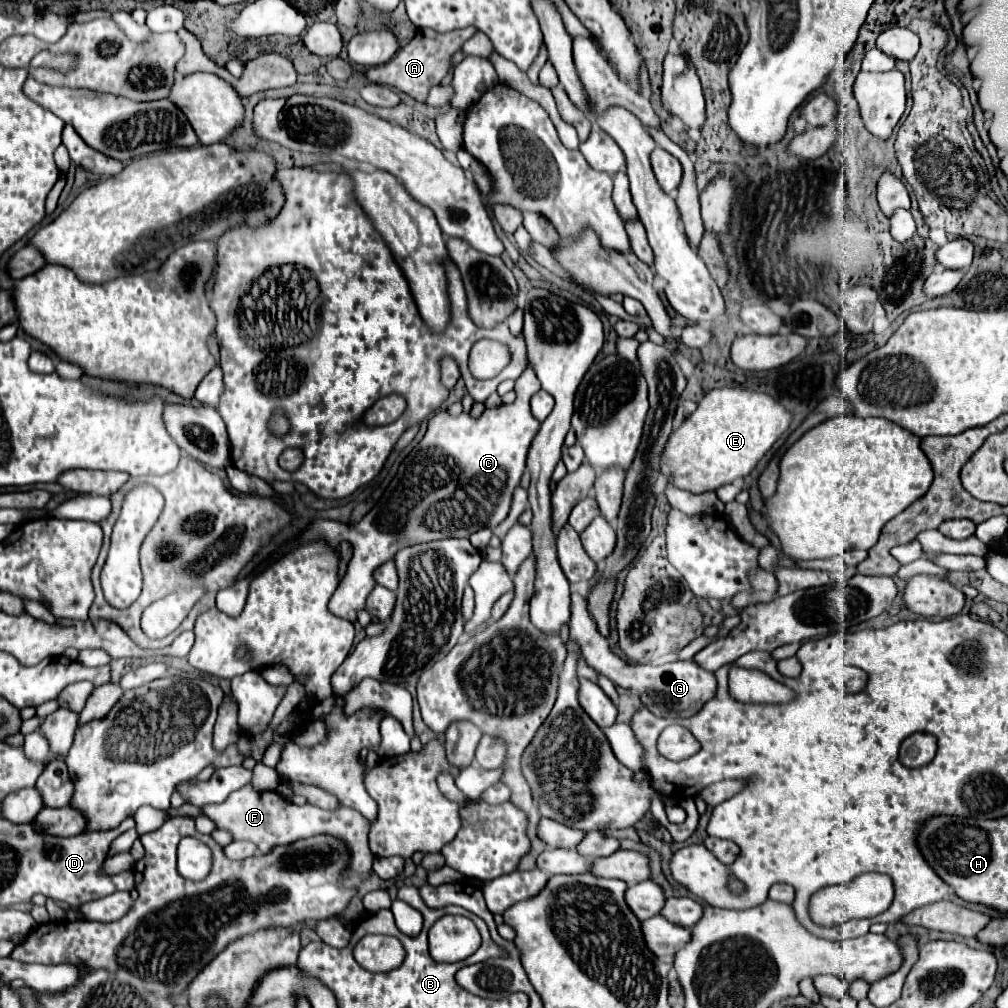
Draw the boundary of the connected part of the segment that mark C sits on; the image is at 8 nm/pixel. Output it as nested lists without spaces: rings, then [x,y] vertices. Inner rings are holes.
[[[527,362],[527,368],[515,382],[515,392],[517,398],[513,404],[501,404],[497,408],[485,410],[479,420],[473,420],[469,414],[459,414],[459,416],[449,416],[445,410],[437,412],[427,426],[427,432],[423,440],[407,454],[407,458],[401,462],[395,478],[387,486],[385,494],[381,500],[363,516],[363,520],[355,526],[345,526],[335,520],[317,520],[313,526],[307,528],[305,536],[319,538],[341,538],[349,540],[353,544],[353,558],[347,564],[347,572],[343,580],[339,582],[339,590],[329,600],[329,610],[331,614],[345,618],[353,622],[357,618],[357,610],[365,608],[365,598],[373,590],[375,580],[373,580],[373,570],[385,564],[387,560],[393,560],[393,556],[405,548],[405,546],[415,546],[431,540],[441,540],[441,538],[469,538],[473,532],[481,528],[495,528],[501,524],[511,506],[513,490],[519,486],[519,480],[525,472],[525,458],[531,446],[531,440],[535,432],[539,430],[539,420],[533,418],[529,400],[531,396],[539,390],[539,380],[535,378],[535,372],[531,370],[531,364]],[[427,516],[433,516],[433,522],[427,522]]]

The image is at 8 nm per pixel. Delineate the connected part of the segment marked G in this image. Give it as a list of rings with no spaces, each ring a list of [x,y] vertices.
[[[577,592],[571,594],[571,638],[581,646],[583,658],[591,668],[597,672],[605,674],[613,684],[625,688],[625,690],[635,690],[643,702],[645,708],[649,708],[655,716],[663,718],[675,718],[675,716],[693,716],[695,712],[701,710],[701,706],[715,696],[717,690],[717,680],[715,674],[703,670],[697,666],[693,660],[677,660],[671,664],[663,666],[645,666],[645,664],[629,664],[615,656],[609,646],[607,638],[603,638],[595,626],[595,620],[587,612],[587,602],[583,596]]]

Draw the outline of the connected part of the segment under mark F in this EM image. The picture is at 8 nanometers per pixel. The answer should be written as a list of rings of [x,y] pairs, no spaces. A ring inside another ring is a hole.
[[[251,784],[235,790],[223,804],[203,806],[201,812],[215,822],[217,828],[227,830],[233,840],[249,840],[257,846],[259,854],[265,854],[265,850],[271,850],[271,846],[289,846],[289,842],[295,842],[299,838],[311,838],[315,834],[327,834],[333,838],[339,838],[347,842],[347,850],[351,854],[351,862],[345,870],[345,876],[353,874],[369,874],[373,868],[373,852],[367,844],[369,824],[367,818],[363,818],[357,810],[351,808],[337,808],[337,810],[323,810],[319,806],[297,806],[289,800],[285,800],[279,792],[257,792]]]

